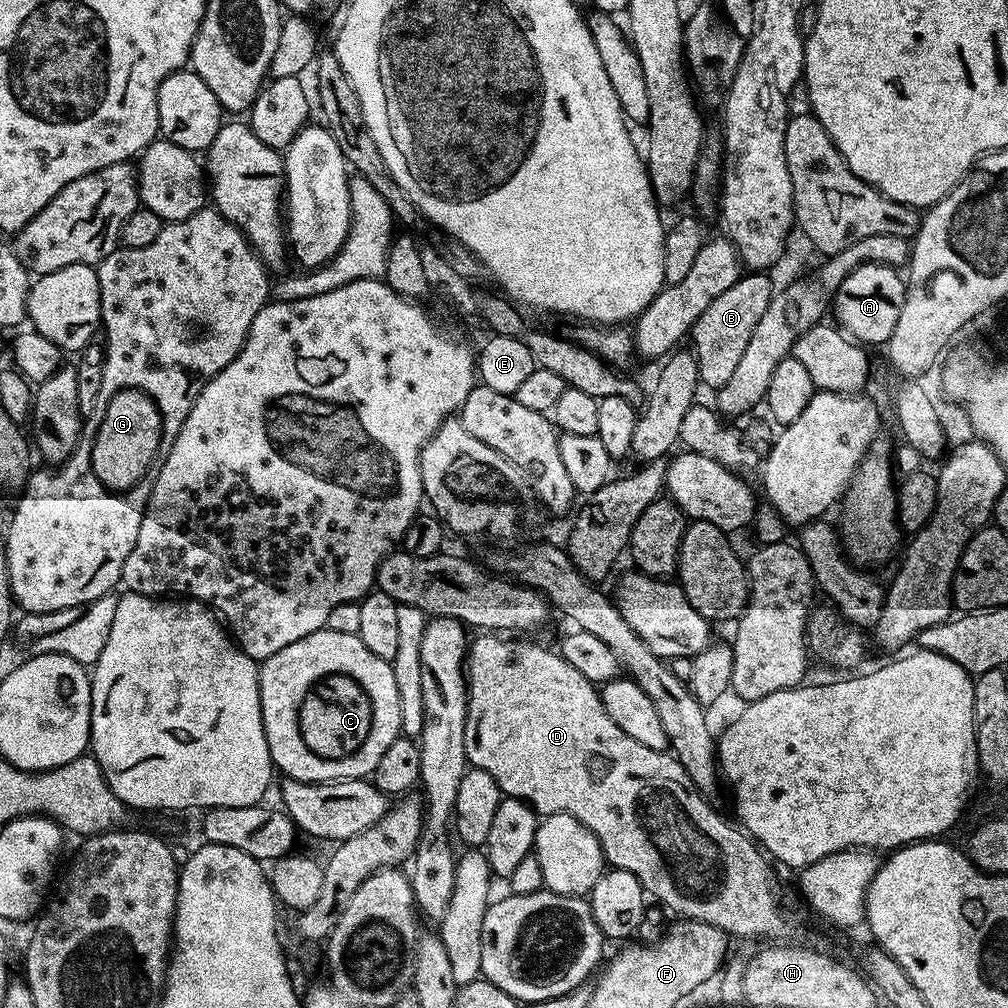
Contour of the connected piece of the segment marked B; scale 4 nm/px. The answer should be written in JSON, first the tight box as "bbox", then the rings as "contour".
{"bbox":[690,274,774,390],"contour":[[[744,274],[739,280],[726,290],[726,294],[718,294],[702,310],[702,318],[694,322],[690,333],[690,351],[696,358],[700,383],[706,389],[719,390],[730,382],[734,375],[734,370],[738,367],[738,362],[742,359],[742,350],[746,350],[746,345],[750,342],[750,334],[754,334],[754,326],[758,326],[758,321],[762,314],[766,314],[766,306],[770,306],[774,295],[774,287],[767,280],[764,274]]]}

